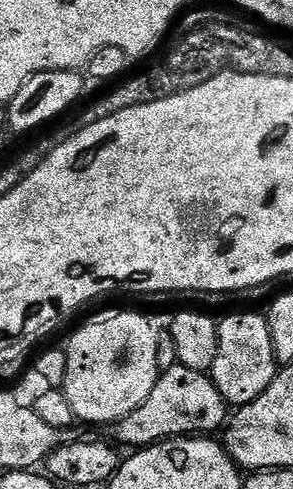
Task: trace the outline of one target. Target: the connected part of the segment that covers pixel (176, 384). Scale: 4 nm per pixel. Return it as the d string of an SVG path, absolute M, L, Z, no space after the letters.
M177 364L159 373L158 383L152 388L152 392L148 392L148 400L144 400L140 408L128 412L128 416L113 423L115 438L113 441L119 447L154 446L166 438L210 436L215 433L213 430L221 431L227 422L228 403L224 400L224 396L220 396L209 373Z

